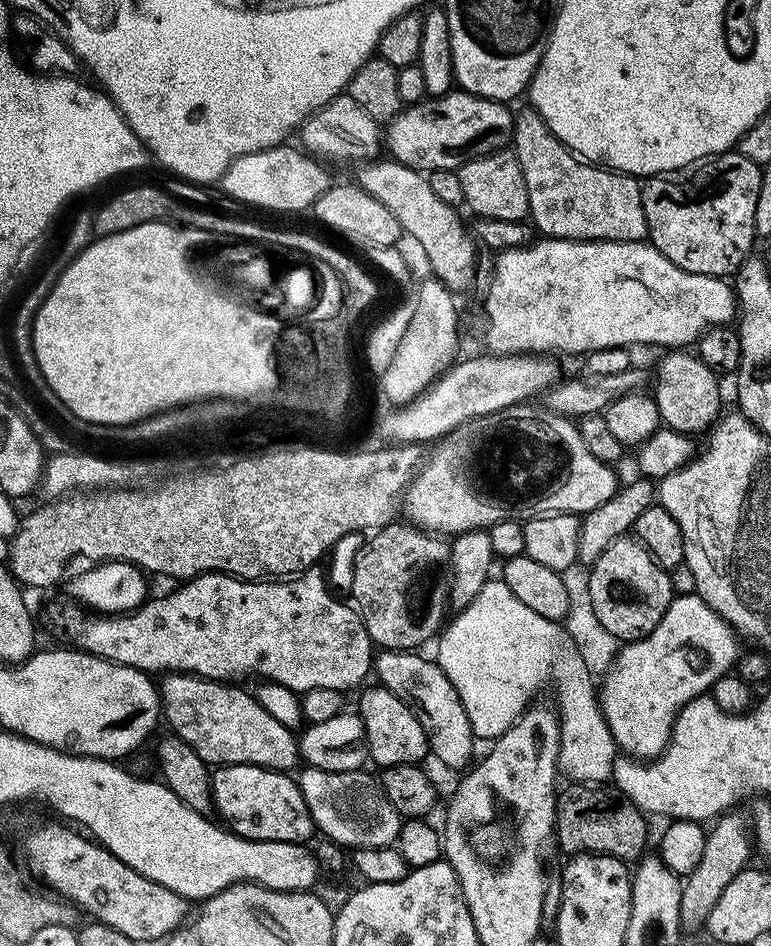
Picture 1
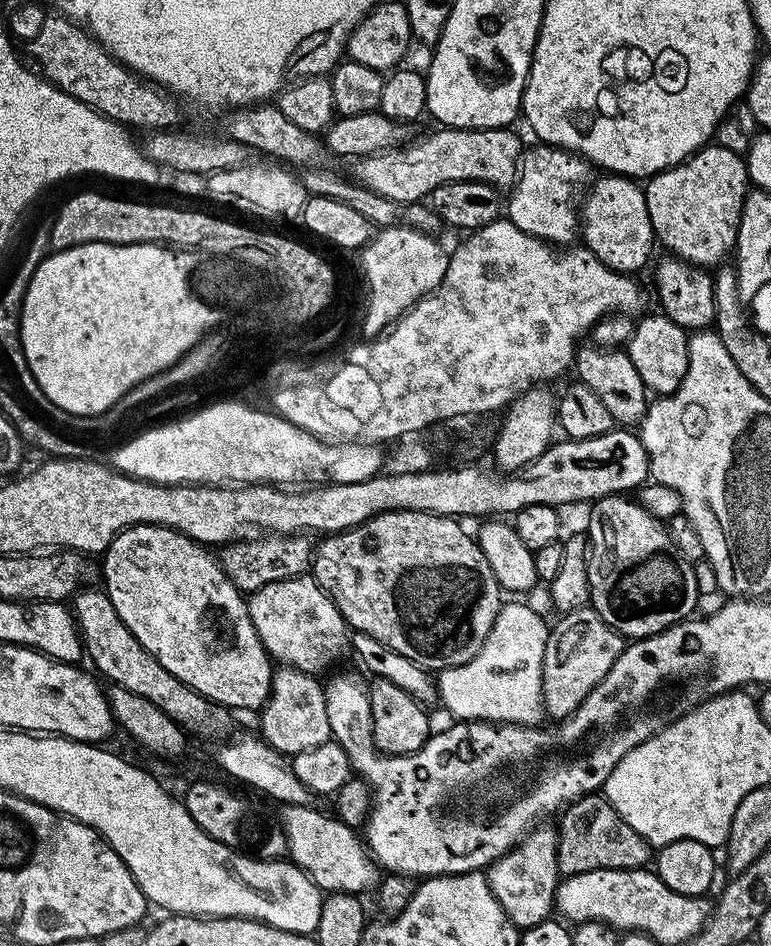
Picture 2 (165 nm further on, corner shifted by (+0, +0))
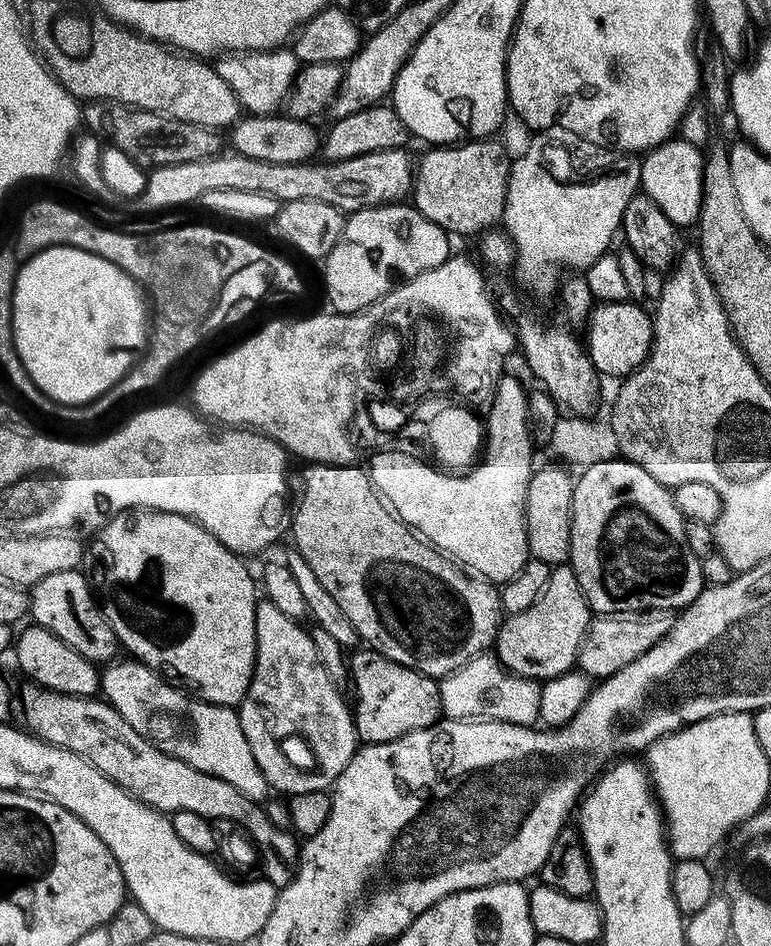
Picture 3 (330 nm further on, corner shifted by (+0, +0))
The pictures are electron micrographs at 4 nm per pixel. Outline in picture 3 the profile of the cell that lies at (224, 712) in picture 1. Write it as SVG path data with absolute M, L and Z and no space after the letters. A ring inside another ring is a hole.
M71 568L58 570L58 574L46 574L46 578L31 585L28 611L39 627L50 630L62 638L66 646L78 650L82 658L100 666L117 655L118 641L110 622L104 617L103 607L98 603L97 597L96 600L92 597L92 588L82 573L83 571Z

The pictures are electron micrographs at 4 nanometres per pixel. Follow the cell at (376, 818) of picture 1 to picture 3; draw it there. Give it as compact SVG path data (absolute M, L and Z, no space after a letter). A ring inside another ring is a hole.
M127 659L109 663L100 678L100 692L112 709L167 756L177 756L206 774L222 778L222 782L230 782L230 786L254 802L263 801L270 787L254 758L245 725L240 725L239 718L232 713L235 711L228 706L207 704L193 698L139 660Z

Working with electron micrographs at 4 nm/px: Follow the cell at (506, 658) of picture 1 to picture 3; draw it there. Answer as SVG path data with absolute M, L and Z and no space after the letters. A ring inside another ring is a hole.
M481 654L461 666L457 672L439 681L440 706L445 717L453 720L501 720L511 724L535 725L539 721L541 685L502 667L492 654Z

